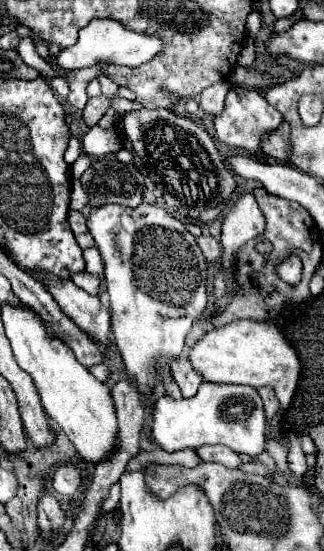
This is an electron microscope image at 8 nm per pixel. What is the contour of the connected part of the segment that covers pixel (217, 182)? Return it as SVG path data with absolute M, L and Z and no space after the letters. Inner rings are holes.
M163 107L137 109L121 115L121 129L133 151L139 155L143 169L163 193L165 203L175 209L179 217L203 225L227 209L237 183L233 173L225 167L209 133L195 121L179 117Z

